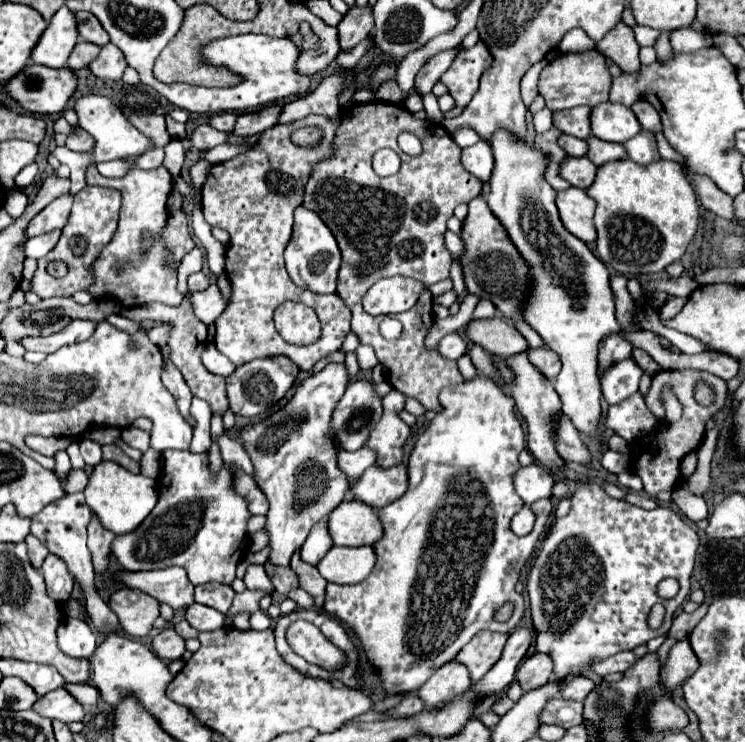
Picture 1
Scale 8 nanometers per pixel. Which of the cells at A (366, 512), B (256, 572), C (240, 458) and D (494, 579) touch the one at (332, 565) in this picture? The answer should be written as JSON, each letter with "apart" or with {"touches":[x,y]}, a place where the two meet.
{"A":{"touches":[352,546]},"B":"apart","C":"apart","D":{"touches":[365,575]}}

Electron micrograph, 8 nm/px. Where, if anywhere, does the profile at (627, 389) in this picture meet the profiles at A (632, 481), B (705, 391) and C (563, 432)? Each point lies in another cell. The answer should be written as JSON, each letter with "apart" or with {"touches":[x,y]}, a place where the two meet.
{"A":"apart","B":"apart","C":"apart"}

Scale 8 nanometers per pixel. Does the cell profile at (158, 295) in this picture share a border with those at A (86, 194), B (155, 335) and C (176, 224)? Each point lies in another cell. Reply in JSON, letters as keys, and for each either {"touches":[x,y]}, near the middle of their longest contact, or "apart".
{"A":{"touches":[115,229]},"B":"apart","C":{"touches":[163,238]}}

